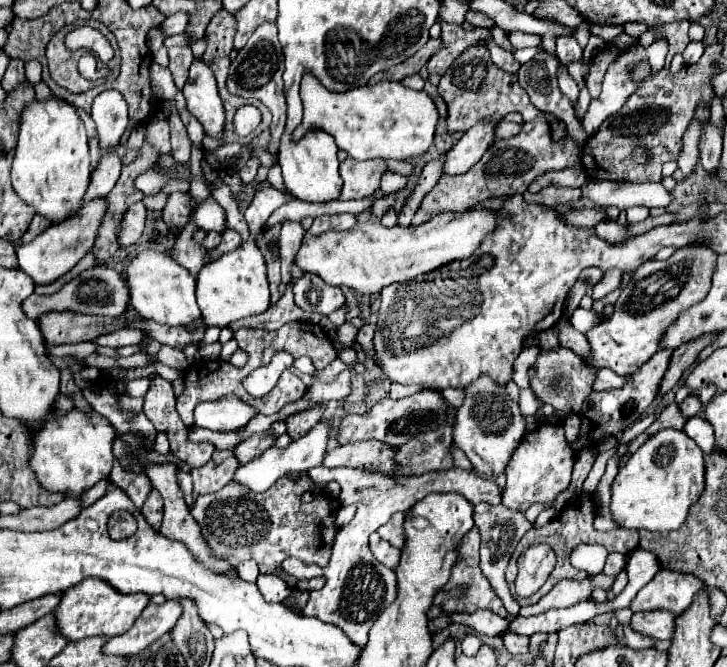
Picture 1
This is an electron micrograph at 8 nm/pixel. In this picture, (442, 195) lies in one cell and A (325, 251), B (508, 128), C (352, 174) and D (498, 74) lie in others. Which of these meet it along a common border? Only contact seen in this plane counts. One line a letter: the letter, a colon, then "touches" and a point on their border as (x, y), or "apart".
A: touches (441, 212)
B: touches (512, 135)
C: apart
D: touches (549, 125)

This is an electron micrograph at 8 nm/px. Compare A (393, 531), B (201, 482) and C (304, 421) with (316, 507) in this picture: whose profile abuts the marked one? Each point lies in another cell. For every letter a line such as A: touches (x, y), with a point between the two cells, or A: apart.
A: apart
B: touches (217, 490)
C: apart

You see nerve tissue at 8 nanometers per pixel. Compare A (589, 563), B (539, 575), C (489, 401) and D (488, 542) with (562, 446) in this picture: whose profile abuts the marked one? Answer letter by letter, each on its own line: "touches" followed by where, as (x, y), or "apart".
A: apart
B: apart
C: touches (514, 451)
D: touches (511, 509)

